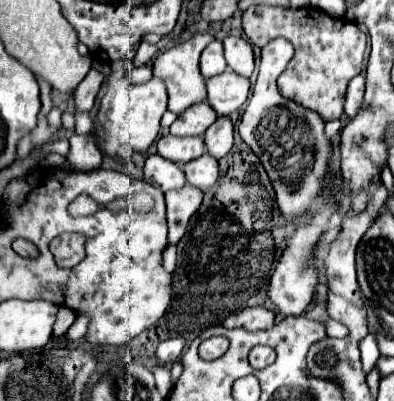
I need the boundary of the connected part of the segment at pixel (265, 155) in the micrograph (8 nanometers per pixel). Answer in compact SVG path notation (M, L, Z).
M275 39L263 47L259 75L243 113L239 135L267 169L277 193L279 209L285 215L303 215L311 203L317 201L329 175L331 143L323 135L323 121L319 121L317 113L293 105L293 101L287 101L277 91L277 77L285 71L289 55L293 55L293 45L287 39Z

